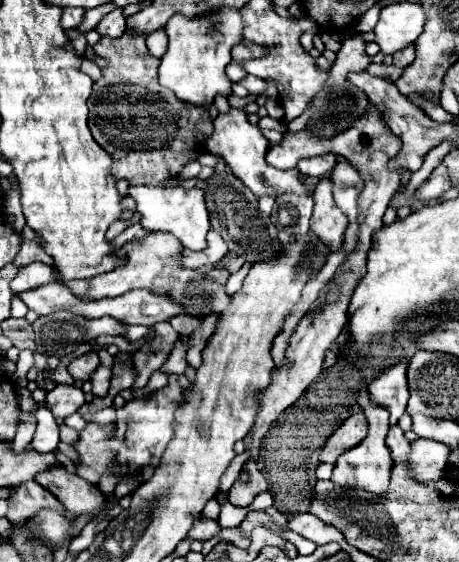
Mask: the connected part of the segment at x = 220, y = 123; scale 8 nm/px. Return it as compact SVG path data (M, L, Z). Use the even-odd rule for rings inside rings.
M230 106L230 112L218 114L214 120L214 134L206 140L206 150L210 154L216 154L228 162L232 172L256 194L260 196L272 196L276 198L282 192L294 192L294 194L306 194L308 190L300 182L300 172L294 170L276 170L266 164L266 152L268 152L268 140L260 134L258 126L252 126L248 122L248 116L244 110Z

